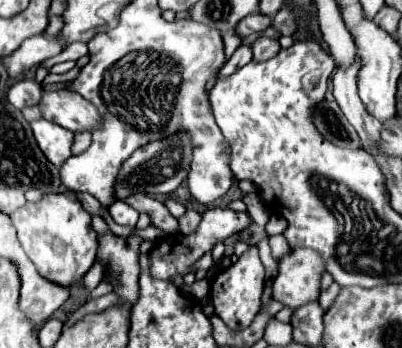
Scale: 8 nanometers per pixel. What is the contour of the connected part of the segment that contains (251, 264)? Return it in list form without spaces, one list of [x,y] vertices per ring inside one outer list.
[[[249,246],[249,250],[227,270],[221,270],[211,280],[211,298],[215,304],[215,314],[227,324],[231,330],[241,330],[251,324],[255,314],[261,306],[261,292],[263,292],[263,264],[259,260],[257,246]]]

